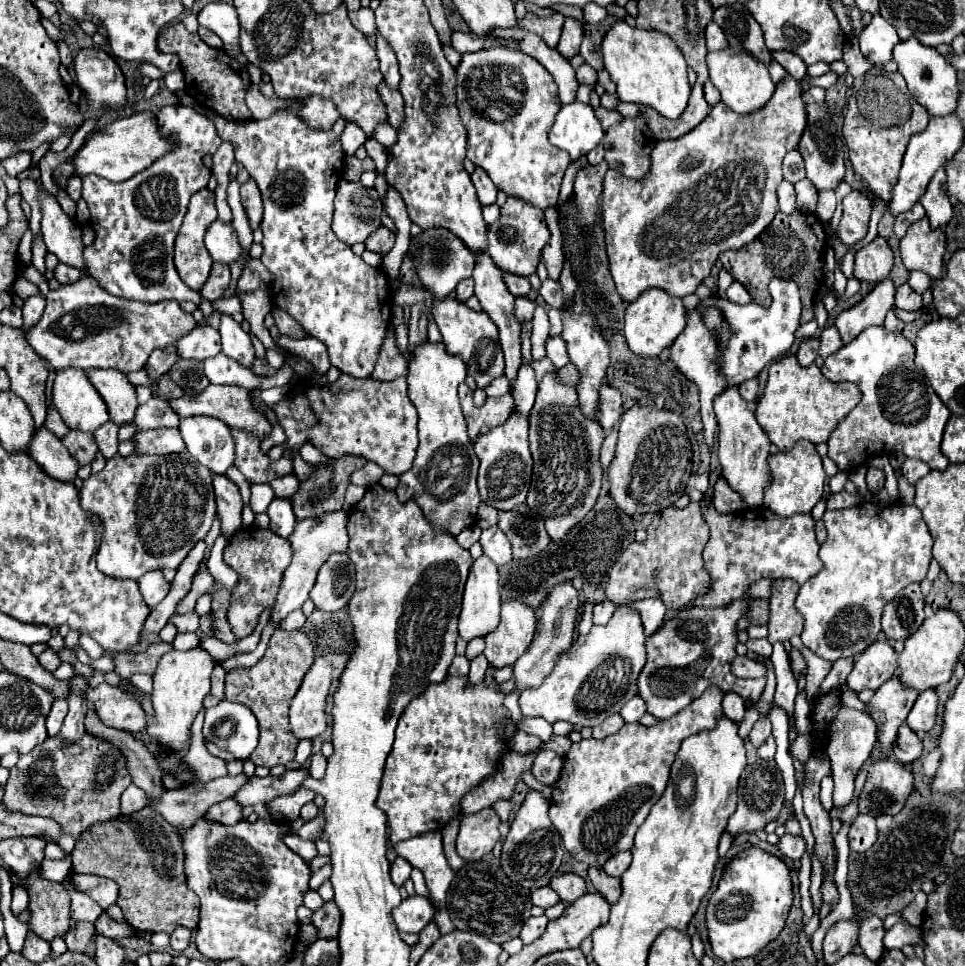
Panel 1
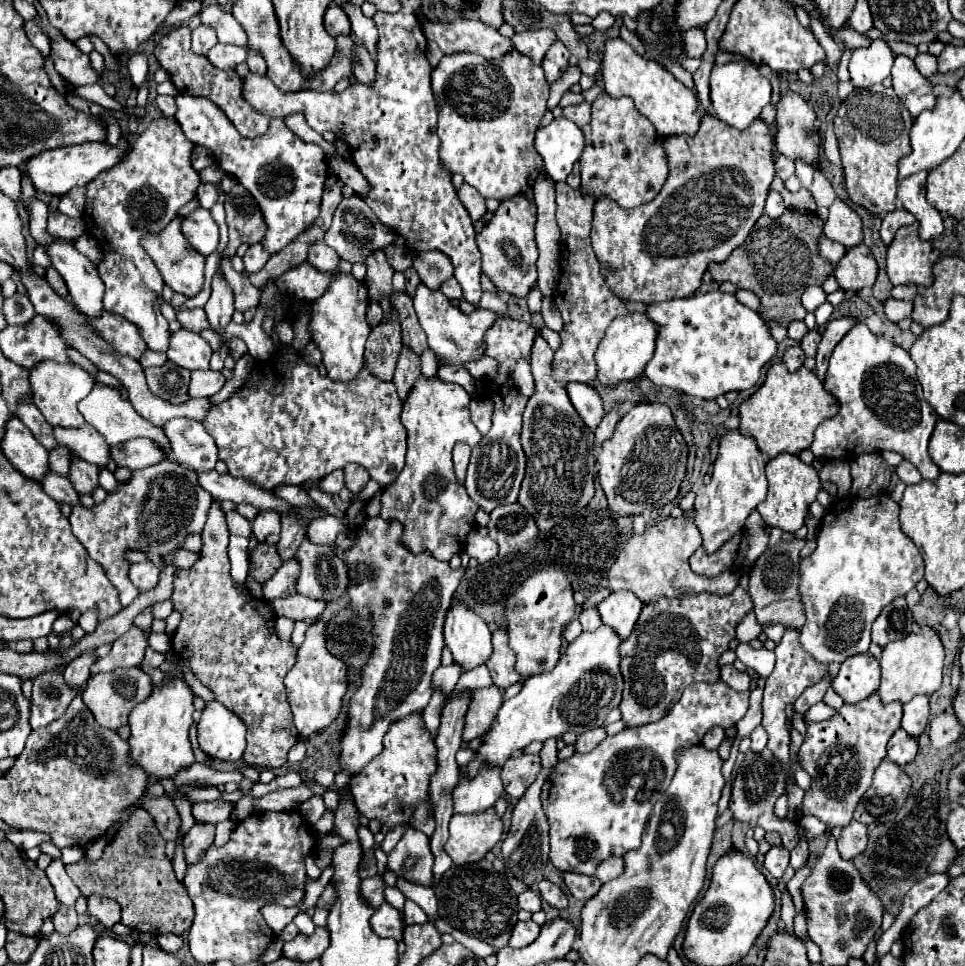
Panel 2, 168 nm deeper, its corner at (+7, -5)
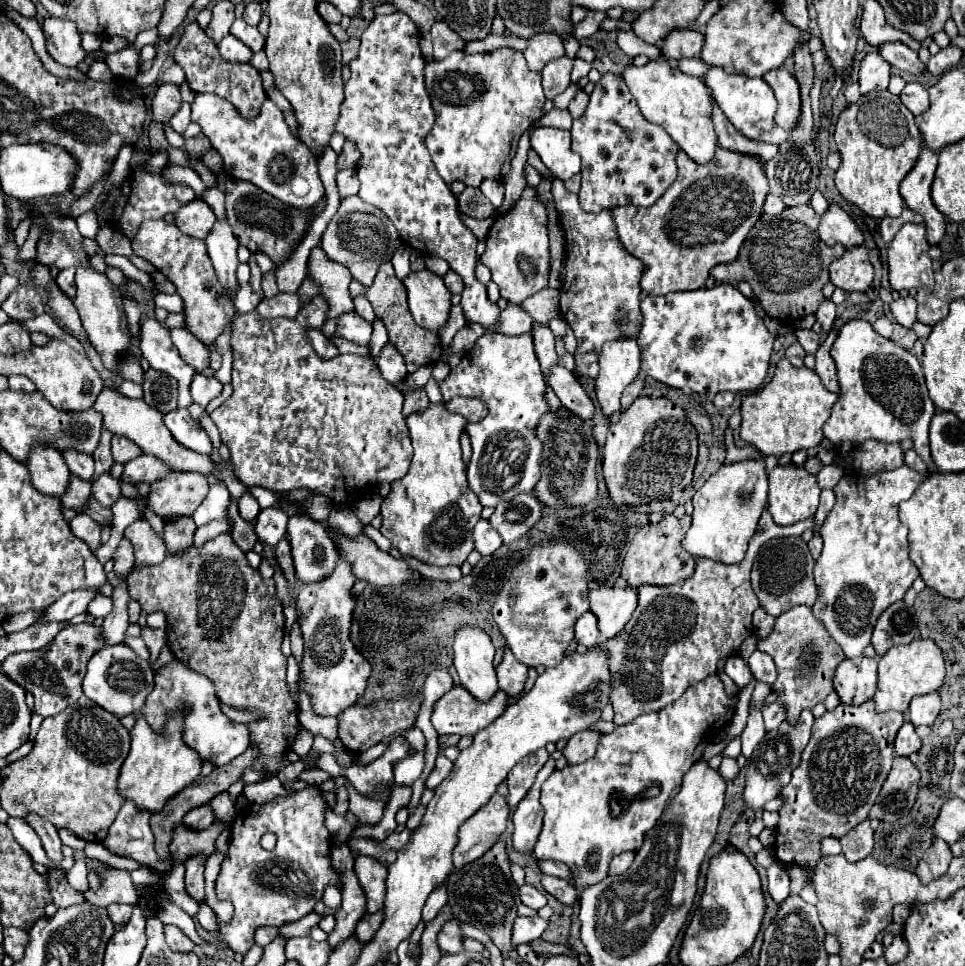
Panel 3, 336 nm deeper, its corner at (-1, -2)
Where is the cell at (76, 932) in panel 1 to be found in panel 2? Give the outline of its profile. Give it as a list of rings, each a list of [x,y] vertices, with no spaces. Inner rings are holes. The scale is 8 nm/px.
[[[60,906],[58,912],[52,916],[52,922],[54,922],[56,932],[60,932],[60,934],[70,934],[70,932],[76,930],[76,926],[78,926],[76,910],[74,910],[74,908]]]

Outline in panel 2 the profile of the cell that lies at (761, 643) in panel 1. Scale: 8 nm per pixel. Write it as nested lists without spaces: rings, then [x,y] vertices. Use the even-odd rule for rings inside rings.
[[[740,644],[736,648],[736,656],[744,666],[756,670],[756,674],[762,676],[762,678],[766,678],[774,670],[776,656],[774,656],[772,650],[766,650],[764,646],[762,648],[752,648],[750,644]]]

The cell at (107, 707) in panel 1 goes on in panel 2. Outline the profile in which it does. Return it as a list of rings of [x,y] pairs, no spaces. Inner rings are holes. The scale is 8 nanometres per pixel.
[[[118,668],[114,672],[100,672],[92,676],[86,682],[82,698],[100,726],[118,730],[128,724],[128,714],[134,710],[136,704],[148,698],[150,690],[152,690],[152,678],[146,672],[142,672],[140,668]]]

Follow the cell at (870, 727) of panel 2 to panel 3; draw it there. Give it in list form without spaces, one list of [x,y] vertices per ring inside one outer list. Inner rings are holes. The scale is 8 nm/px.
[[[874,701],[862,705],[840,703],[834,711],[828,711],[814,721],[812,739],[802,751],[802,761],[792,771],[790,783],[778,795],[784,805],[778,809],[780,821],[776,825],[776,859],[806,871],[808,885],[800,891],[800,897],[806,903],[816,905],[812,871],[822,855],[820,841],[824,837],[840,839],[852,827],[868,819],[892,767],[892,743],[902,723],[904,717],[898,711],[876,713]]]

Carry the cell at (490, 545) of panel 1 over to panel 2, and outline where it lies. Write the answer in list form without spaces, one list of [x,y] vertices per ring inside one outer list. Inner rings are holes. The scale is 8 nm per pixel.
[[[474,528],[468,538],[466,538],[466,546],[464,546],[464,552],[470,556],[470,558],[476,558],[478,562],[490,562],[492,558],[498,556],[498,546],[496,542],[488,536],[488,528]]]

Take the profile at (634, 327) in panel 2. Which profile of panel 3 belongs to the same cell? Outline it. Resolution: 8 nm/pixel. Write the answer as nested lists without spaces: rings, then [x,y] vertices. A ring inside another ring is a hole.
[[[636,339],[608,341],[600,353],[600,373],[594,381],[602,413],[612,419],[620,413],[620,395],[640,371],[640,347]]]

